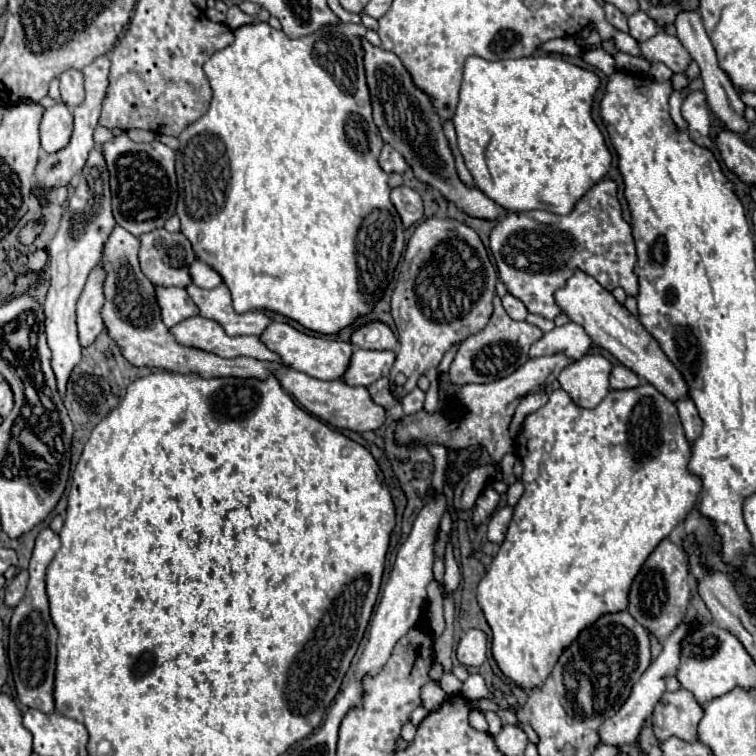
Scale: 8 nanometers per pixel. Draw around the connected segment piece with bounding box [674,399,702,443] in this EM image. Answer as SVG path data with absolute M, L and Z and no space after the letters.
M682 399L682 401L674 401L674 405L680 411L680 419L682 419L682 425L684 425L684 431L686 431L686 439L690 443L694 443L698 439L698 435L702 433L702 419L698 415L694 401Z

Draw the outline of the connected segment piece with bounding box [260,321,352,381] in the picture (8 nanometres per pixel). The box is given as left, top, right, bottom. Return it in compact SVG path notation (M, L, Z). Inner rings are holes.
M270 323L262 335L260 335L260 341L270 349L274 351L284 365L296 369L296 371L302 371L310 377L316 377L316 379L342 379L342 373L348 369L348 363L350 363L350 357L352 357L352 345L350 343L342 343L342 341L332 341L328 337L322 337L322 335L308 335L308 333L302 333L294 327L290 327L288 323Z

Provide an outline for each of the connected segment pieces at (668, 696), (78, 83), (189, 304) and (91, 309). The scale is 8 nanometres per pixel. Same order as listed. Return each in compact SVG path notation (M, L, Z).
M686 689L666 691L652 713L652 729L658 741L678 737L684 741L696 741L696 729L702 719L702 707L694 695Z
M70 69L60 75L60 99L68 107L76 107L84 101L84 77L80 71Z
M156 287L156 301L162 313L162 321L166 327L174 327L178 321L186 317L198 315L198 307L188 297L186 289L180 287Z
M96 265L90 271L84 291L78 299L78 335L84 347L92 345L98 333L104 329L102 315L100 315L104 305L104 279L106 279L104 267Z

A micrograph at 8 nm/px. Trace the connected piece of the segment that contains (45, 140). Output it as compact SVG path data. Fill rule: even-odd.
M56 103L54 107L44 111L40 123L40 141L46 153L56 153L64 149L70 141L72 133L72 113L66 105Z

